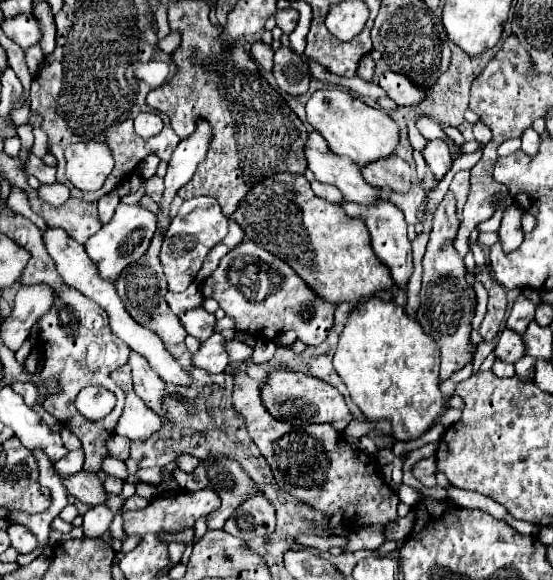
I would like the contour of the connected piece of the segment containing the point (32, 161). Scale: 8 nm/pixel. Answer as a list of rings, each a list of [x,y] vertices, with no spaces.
[[[29,155],[29,163],[25,171],[29,171],[29,175],[35,175],[41,183],[55,183],[55,167],[47,167],[35,155]]]

